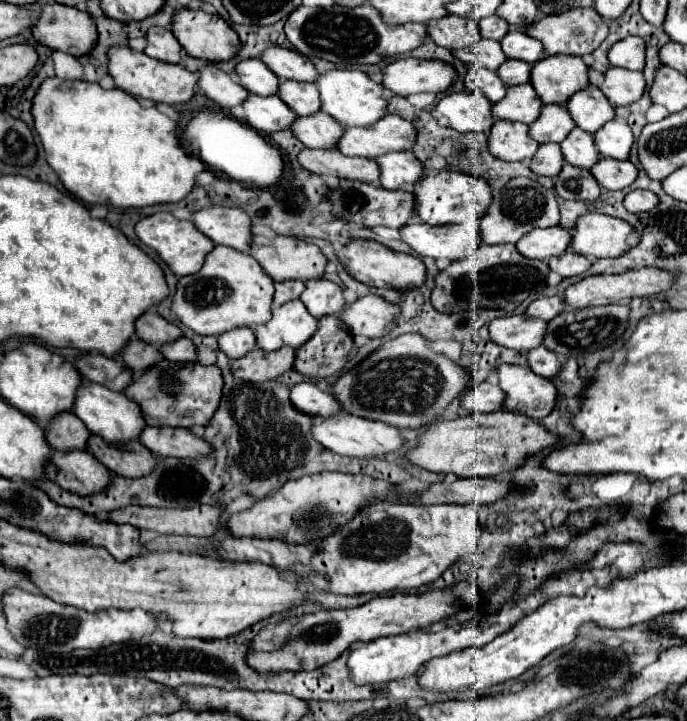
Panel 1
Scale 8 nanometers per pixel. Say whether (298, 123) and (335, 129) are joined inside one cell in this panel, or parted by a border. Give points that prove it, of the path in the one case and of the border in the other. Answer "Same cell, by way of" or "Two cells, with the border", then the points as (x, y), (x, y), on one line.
Same cell, by way of (312, 121)

